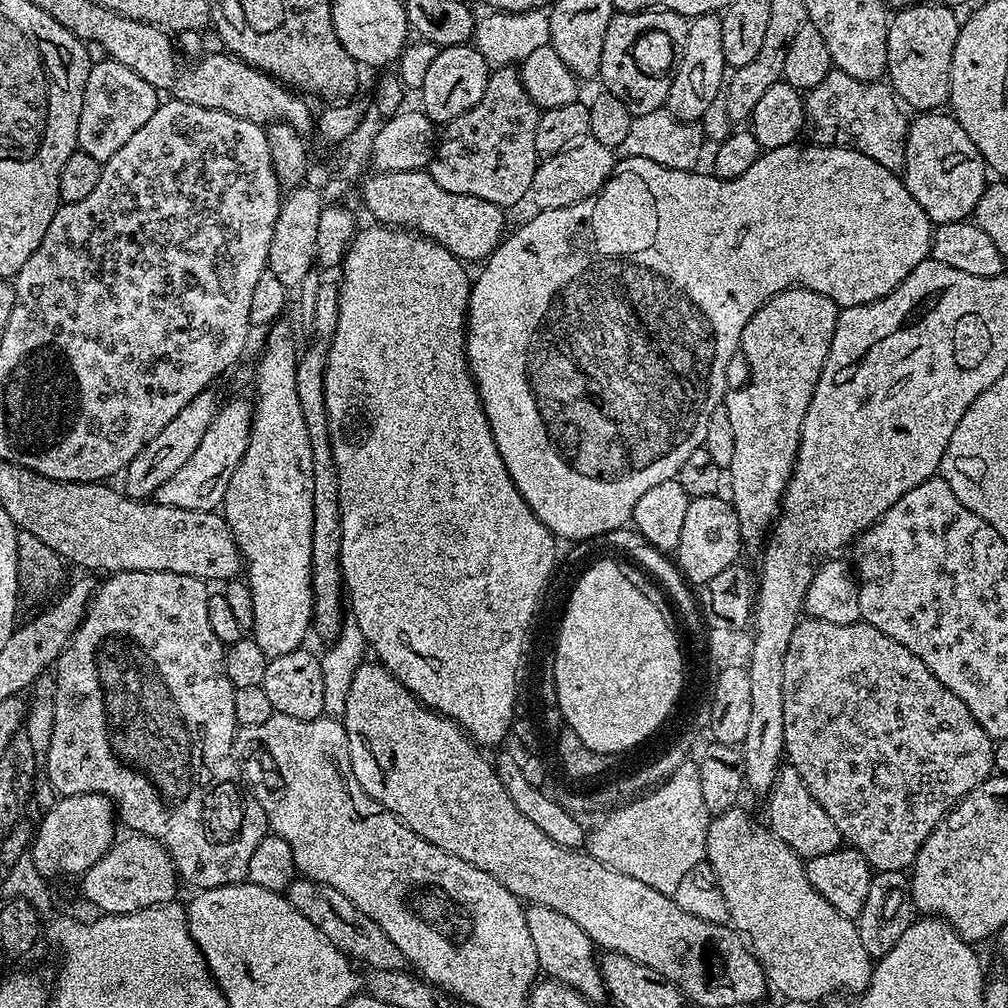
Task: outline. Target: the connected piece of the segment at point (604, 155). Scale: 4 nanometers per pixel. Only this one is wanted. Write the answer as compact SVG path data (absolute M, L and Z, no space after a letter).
M591 134L582 138L573 138L563 150L558 150L558 154L545 156L539 161L533 178L530 200L536 203L537 209L574 206L583 200L592 200L608 181L616 162L617 157L614 155L613 149L608 148L602 142L598 142L598 138L594 138Z

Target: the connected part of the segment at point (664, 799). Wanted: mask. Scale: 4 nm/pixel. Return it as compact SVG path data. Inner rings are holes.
M689 758L654 792L607 813L594 832L589 833L588 852L596 860L618 870L619 873L636 878L648 886L653 886L660 893L672 896L675 895L682 878L707 855L711 817L711 813L706 810L706 802L703 801L700 765Z

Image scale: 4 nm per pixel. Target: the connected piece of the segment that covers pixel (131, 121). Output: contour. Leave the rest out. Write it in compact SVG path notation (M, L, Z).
M103 58L88 69L86 86L82 94L82 114L78 118L79 151L90 154L90 158L101 162L118 154L150 118L154 118L156 109L162 100L158 98L158 90L150 82L146 82L130 66L122 66L122 62L111 58Z

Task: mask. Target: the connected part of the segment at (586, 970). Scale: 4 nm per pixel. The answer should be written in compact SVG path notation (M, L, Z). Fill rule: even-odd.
M533 904L526 911L526 926L530 926L530 938L534 938L534 954L538 954L540 972L545 977L561 980L566 986L586 997L587 1000L599 1002L606 996L604 978L600 973L597 957L592 957L594 945L588 935L566 914L558 914L558 910L550 910L550 906Z

